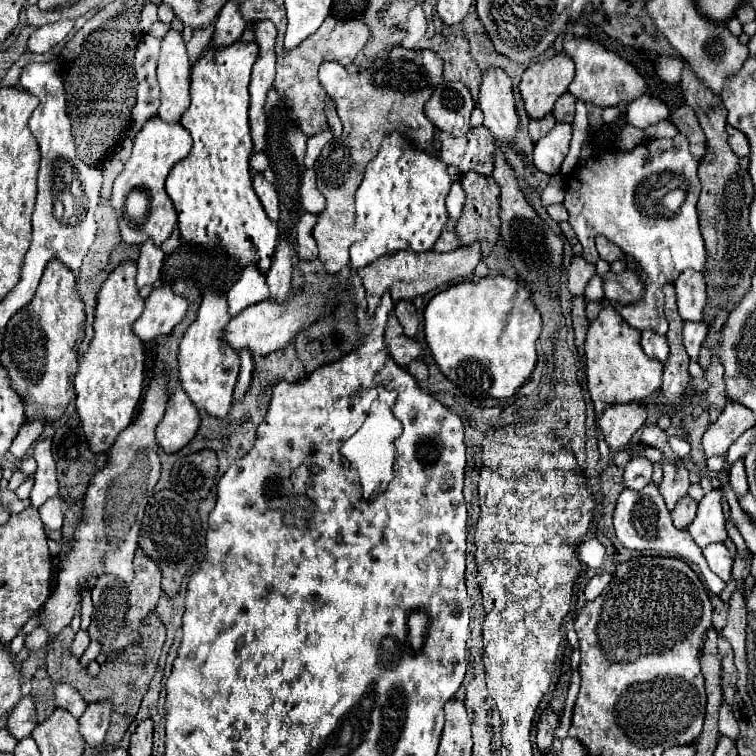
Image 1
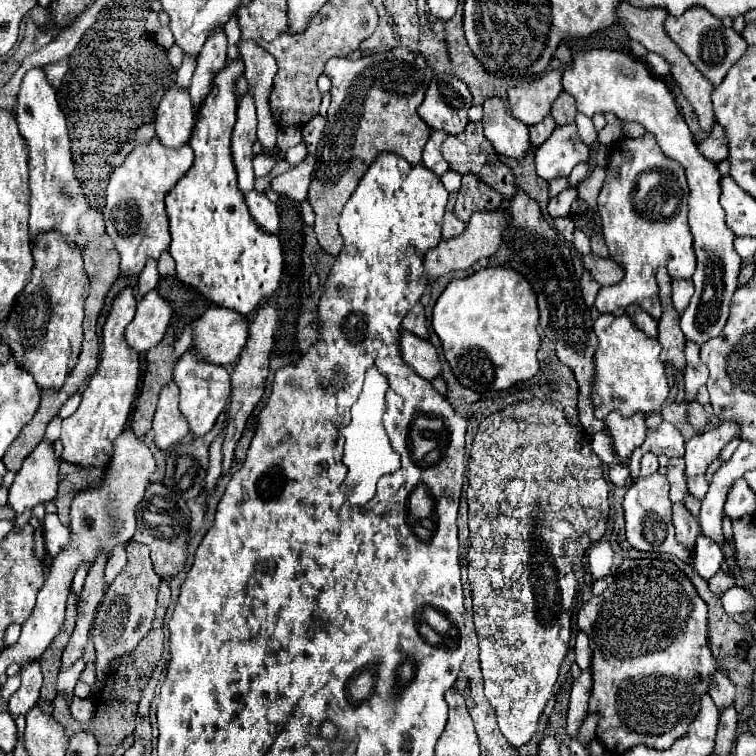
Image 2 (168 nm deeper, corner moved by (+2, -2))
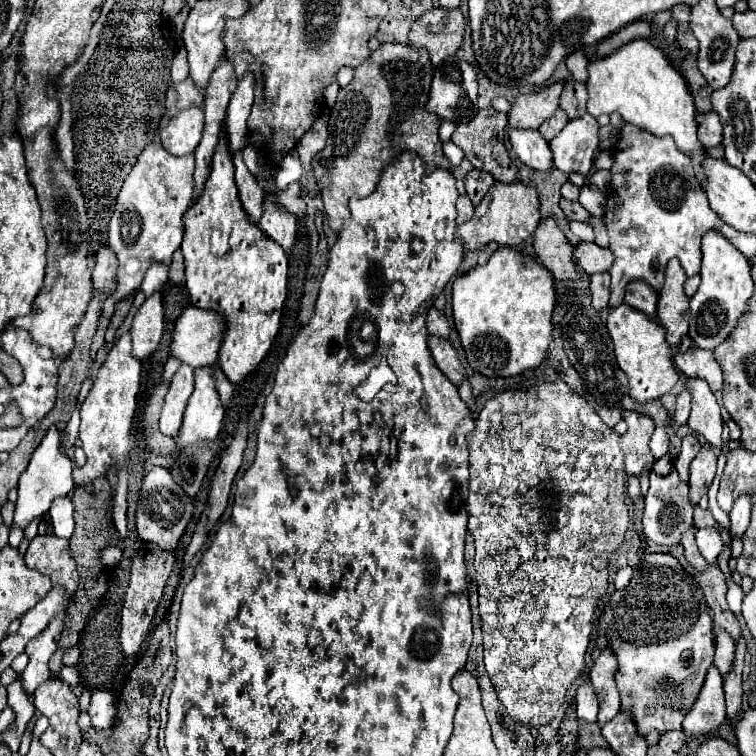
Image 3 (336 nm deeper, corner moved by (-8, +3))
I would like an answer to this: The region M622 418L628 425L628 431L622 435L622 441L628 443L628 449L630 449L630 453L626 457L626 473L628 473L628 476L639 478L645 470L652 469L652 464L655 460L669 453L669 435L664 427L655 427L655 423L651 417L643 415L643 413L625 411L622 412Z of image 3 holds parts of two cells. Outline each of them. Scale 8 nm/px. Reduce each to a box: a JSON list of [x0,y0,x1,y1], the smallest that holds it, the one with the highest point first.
[[622,411,655,478],[650,427,670,460]]

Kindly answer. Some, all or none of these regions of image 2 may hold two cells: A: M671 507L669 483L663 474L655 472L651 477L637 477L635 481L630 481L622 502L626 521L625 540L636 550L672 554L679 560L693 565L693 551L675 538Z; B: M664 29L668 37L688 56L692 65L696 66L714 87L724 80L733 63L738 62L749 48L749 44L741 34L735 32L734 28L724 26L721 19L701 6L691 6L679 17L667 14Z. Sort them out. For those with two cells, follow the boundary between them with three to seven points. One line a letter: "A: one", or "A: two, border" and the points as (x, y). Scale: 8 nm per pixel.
A: one
B: one

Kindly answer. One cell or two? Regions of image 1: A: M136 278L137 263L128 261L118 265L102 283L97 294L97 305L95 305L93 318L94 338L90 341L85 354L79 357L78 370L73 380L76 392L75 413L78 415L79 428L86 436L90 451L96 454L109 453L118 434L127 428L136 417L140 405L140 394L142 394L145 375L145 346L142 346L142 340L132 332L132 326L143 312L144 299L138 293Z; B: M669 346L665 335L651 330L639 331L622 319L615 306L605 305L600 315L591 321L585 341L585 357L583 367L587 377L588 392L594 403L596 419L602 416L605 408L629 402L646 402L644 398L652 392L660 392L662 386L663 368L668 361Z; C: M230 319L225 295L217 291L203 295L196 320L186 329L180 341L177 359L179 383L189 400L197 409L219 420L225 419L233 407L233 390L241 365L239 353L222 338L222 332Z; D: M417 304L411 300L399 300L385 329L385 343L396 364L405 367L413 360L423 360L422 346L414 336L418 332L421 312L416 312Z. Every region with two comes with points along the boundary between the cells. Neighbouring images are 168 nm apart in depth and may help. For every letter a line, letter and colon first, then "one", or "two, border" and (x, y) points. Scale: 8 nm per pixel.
A: one
B: two, border (641, 331), (640, 345), (642, 350), (650, 358), (657, 359), (663, 365)
C: one
D: two, border (392, 315), (399, 321), (402, 330), (413, 338)

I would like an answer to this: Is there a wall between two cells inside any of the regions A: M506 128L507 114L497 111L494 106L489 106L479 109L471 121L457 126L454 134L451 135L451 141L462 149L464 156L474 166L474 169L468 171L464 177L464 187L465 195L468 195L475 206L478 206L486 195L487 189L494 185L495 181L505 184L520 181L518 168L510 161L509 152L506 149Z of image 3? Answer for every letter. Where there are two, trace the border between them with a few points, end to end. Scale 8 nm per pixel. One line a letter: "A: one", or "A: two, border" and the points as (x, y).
A: two, border (474, 168), (487, 170), (495, 180)

